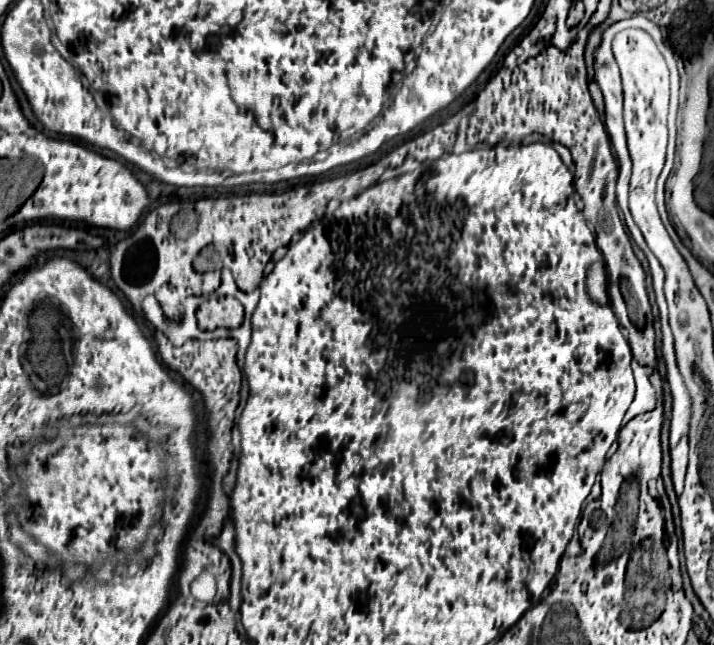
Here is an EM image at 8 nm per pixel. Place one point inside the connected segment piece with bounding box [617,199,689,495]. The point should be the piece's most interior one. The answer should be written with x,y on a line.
678,431

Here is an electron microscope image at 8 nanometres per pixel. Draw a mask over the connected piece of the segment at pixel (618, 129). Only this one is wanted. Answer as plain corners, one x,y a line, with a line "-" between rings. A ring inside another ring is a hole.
635,15
635,17
631,17
631,19
623,19
623,21
617,21
617,23
609,25
609,27
603,31
601,45
599,45
597,51
595,51
595,81
597,81
597,85
601,87
603,97
605,97
605,125
607,125
607,131
609,131
609,135
611,135
611,141
613,141
613,147
615,147
615,151
617,151
617,155
619,155
619,165
621,165
621,173
619,173
619,183
617,183
617,187
625,187
625,179
629,179
629,175
631,175
631,165
629,165
631,159
629,159
629,153
627,153
625,129
623,129
623,91
621,91
621,74
619,67
617,67
617,63
615,63
615,59
613,59
613,53
611,53
611,39
613,39
615,31
621,31
621,29
625,29
625,27
639,27
639,29
647,31
647,33
655,39
655,43
659,45
659,49
663,49
659,27
657,27
653,21
649,21
647,17

